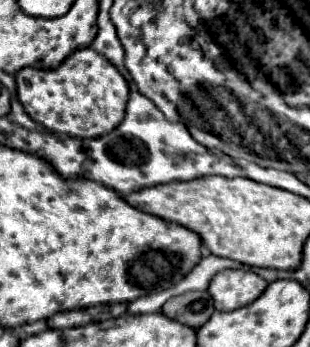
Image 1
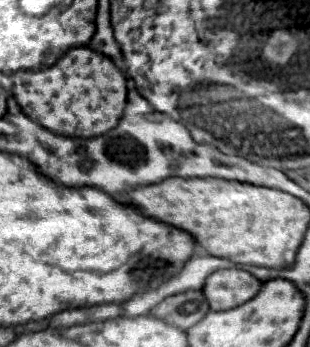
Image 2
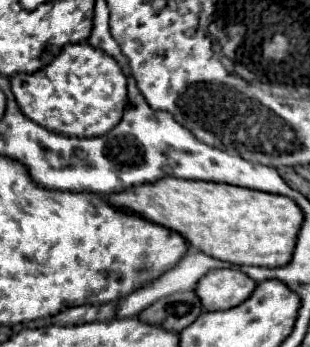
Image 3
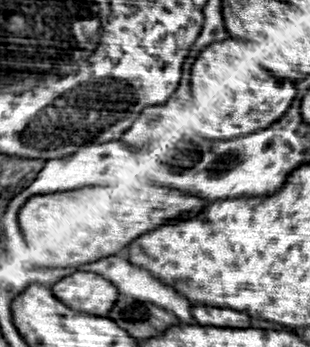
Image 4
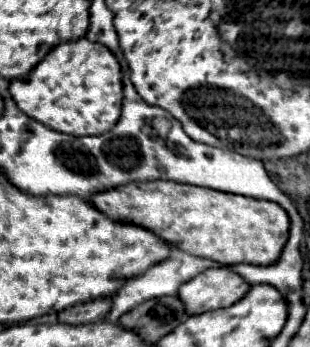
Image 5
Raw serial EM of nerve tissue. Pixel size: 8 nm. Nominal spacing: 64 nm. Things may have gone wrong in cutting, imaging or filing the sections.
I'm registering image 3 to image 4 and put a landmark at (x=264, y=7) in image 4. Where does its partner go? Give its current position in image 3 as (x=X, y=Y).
(x=50, y=10)

